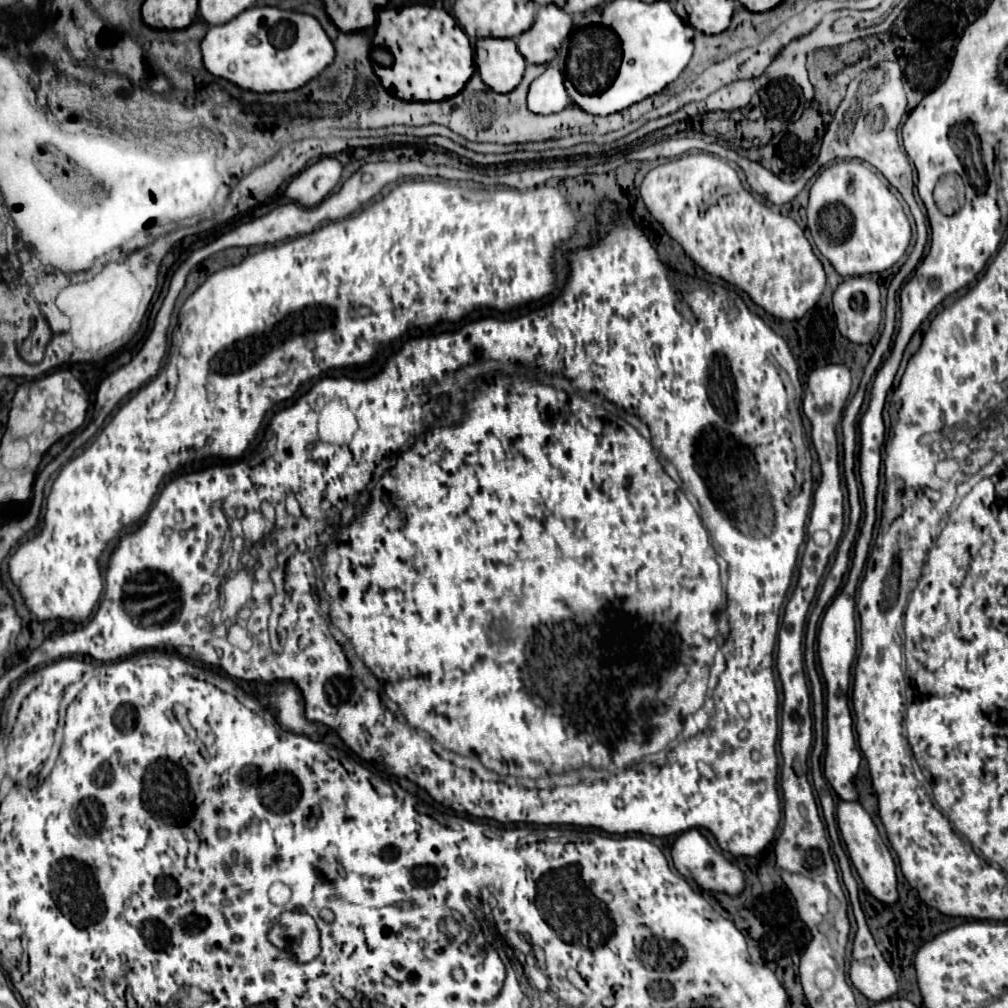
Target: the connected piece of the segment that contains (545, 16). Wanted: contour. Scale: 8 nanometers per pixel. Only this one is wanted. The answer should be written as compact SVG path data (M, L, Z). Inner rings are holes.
M555 4L539 8L535 24L515 40L519 52L531 64L551 62L567 38L571 22L571 16Z

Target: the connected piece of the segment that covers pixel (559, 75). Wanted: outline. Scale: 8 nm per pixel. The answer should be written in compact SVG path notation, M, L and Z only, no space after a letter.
M547 66L545 72L533 80L527 104L535 114L555 114L569 106L565 76L557 66Z

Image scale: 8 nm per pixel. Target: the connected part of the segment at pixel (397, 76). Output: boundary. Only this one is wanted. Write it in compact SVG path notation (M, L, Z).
M407 6L403 10L379 12L375 28L375 46L393 54L393 66L379 66L375 74L393 96L401 100L445 100L463 90L475 72L473 50L467 34L459 28L453 16L433 6Z

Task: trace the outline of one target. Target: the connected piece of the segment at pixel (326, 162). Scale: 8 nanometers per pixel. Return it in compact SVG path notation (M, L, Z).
M321 158L289 182L285 196L305 208L311 208L327 198L327 194L341 180L341 172L343 166L337 158Z

